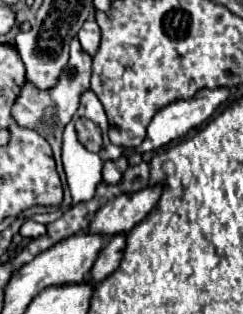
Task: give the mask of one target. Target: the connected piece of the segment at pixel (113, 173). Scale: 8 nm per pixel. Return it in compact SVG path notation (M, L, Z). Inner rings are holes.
M121 157L119 161L107 161L103 165L103 181L107 185L119 185L123 179L123 171L127 169L127 157Z

